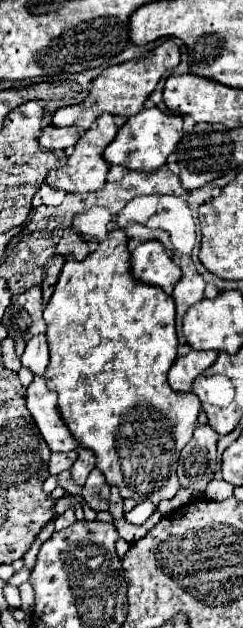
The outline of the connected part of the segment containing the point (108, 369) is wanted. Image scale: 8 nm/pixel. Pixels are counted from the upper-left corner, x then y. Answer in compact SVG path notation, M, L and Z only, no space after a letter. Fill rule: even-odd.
M113 229L105 241L99 243L99 247L87 255L87 259L83 261L75 261L75 259L67 259L63 265L63 271L59 275L59 281L55 285L55 291L51 295L49 305L43 311L43 319L47 323L47 341L49 341L49 365L45 371L45 379L47 379L47 387L51 391L55 391L59 395L57 399L57 407L61 413L63 423L69 427L69 431L73 433L75 441L83 447L83 449L91 449L95 453L97 459L97 469L105 475L107 485L115 485L119 489L121 499L135 499L137 503L149 499L153 505L159 505L163 499L171 499L175 497L175 493L181 489L179 481L177 481L177 459L181 453L181 447L191 439L195 423L197 423L197 415L201 411L201 403L193 393L179 393L173 391L167 383L167 371L173 365L175 357L177 357L177 335L175 335L175 303L171 299L171 295L167 295L163 289L157 289L153 285L143 285L141 281L135 281L129 273L129 251L127 251L127 237L121 229Z

